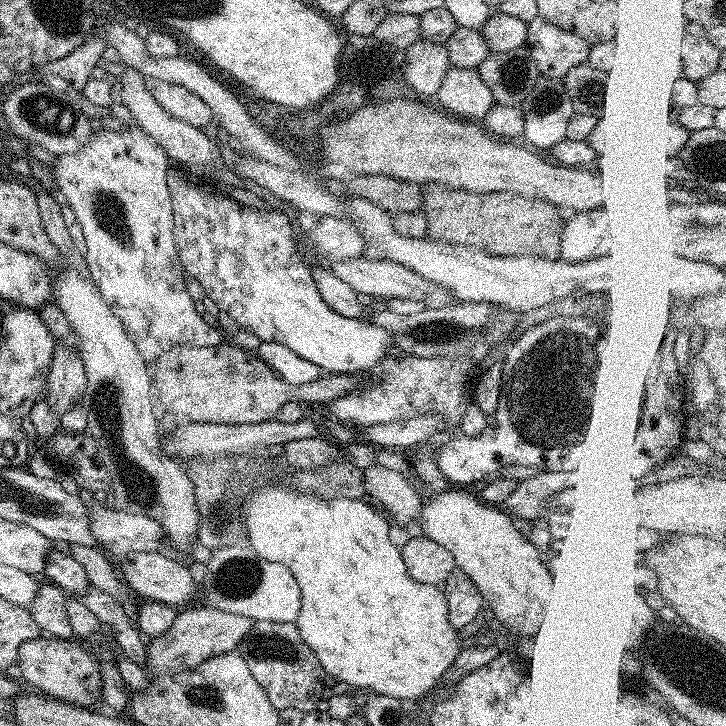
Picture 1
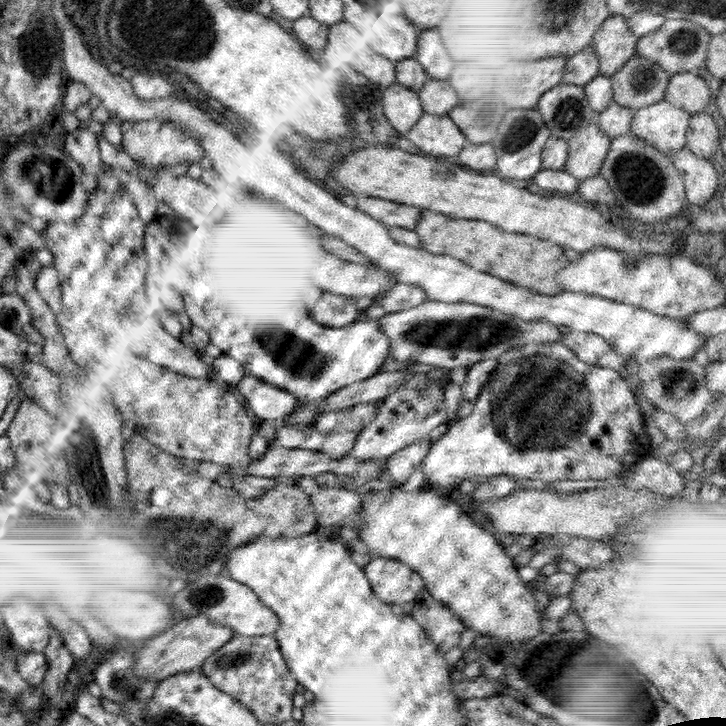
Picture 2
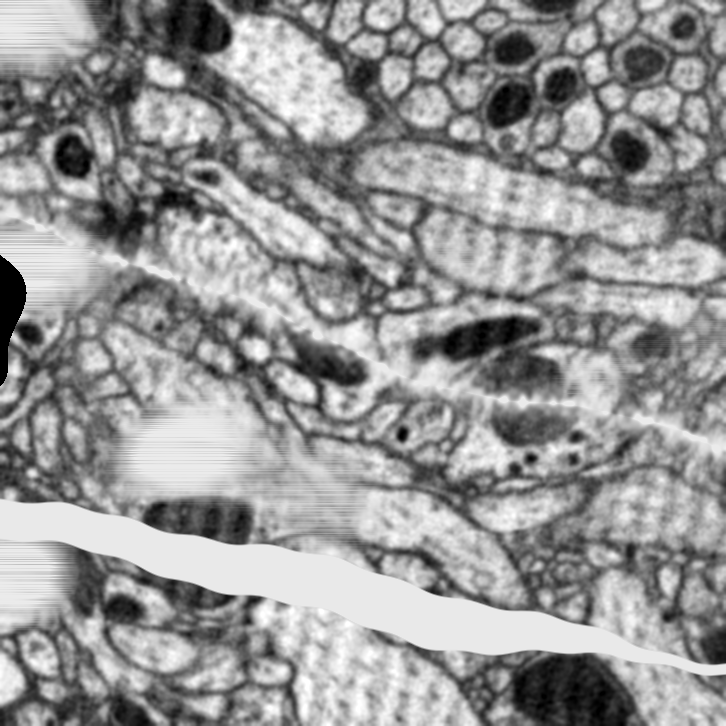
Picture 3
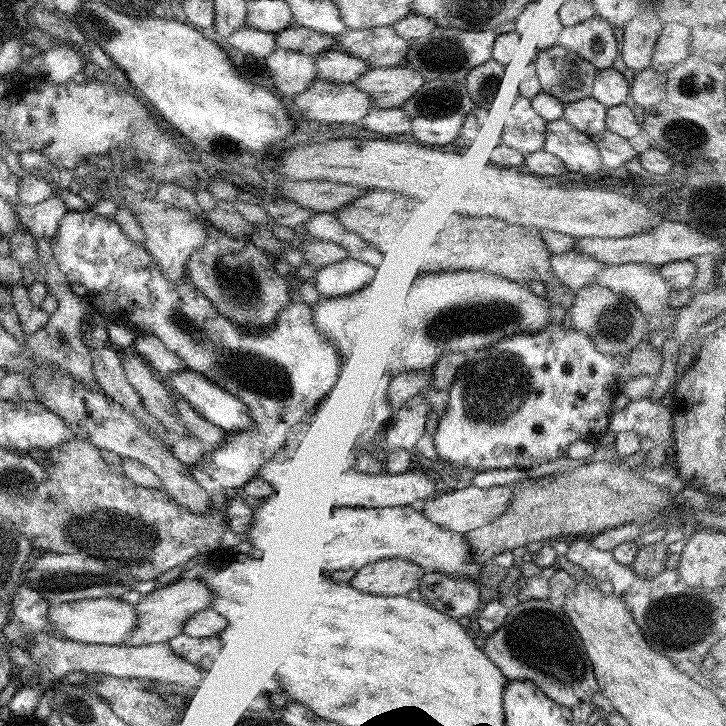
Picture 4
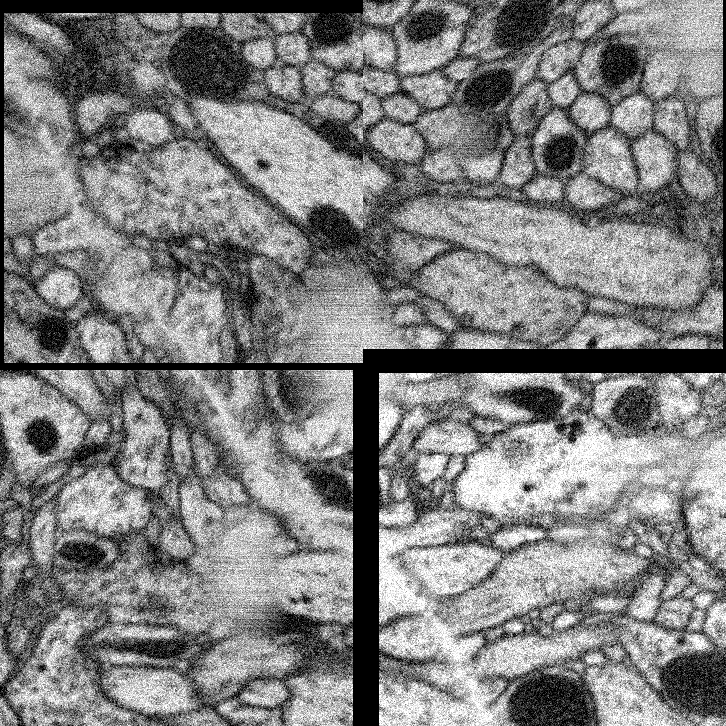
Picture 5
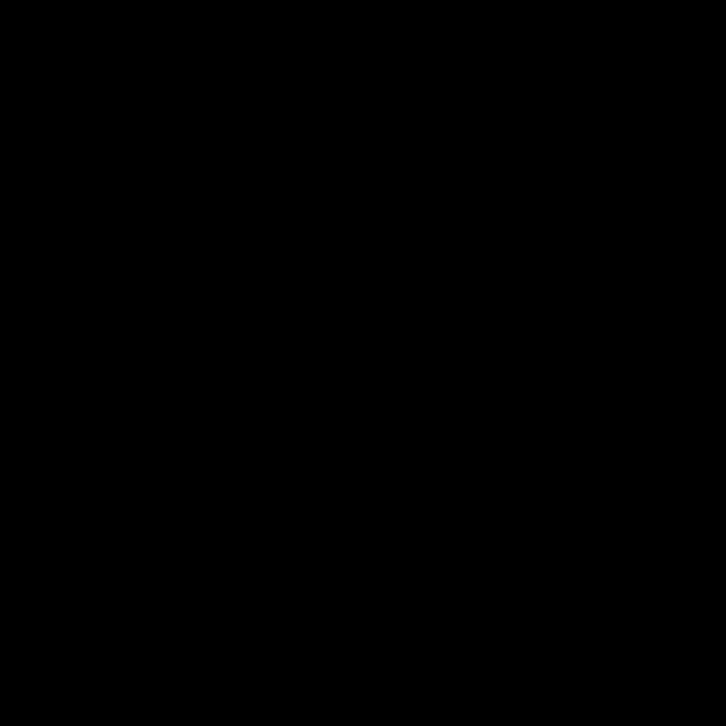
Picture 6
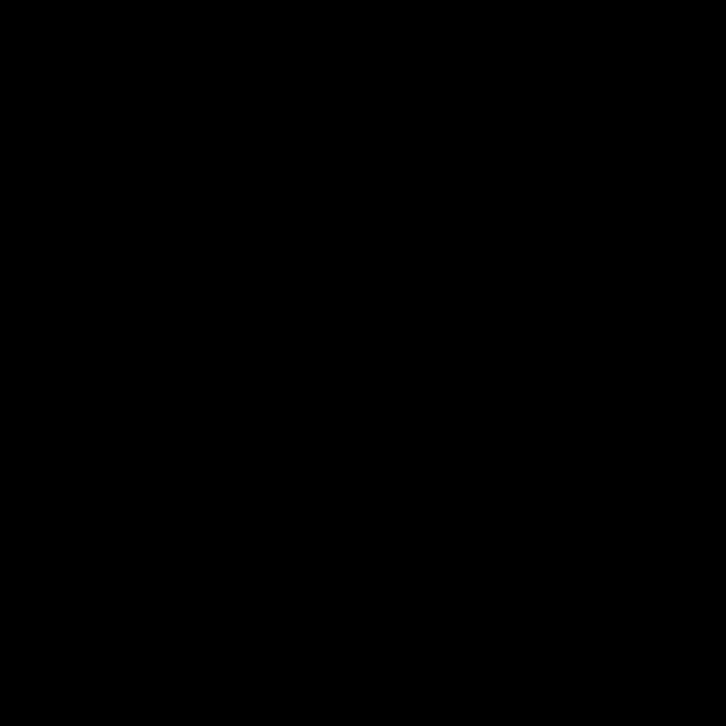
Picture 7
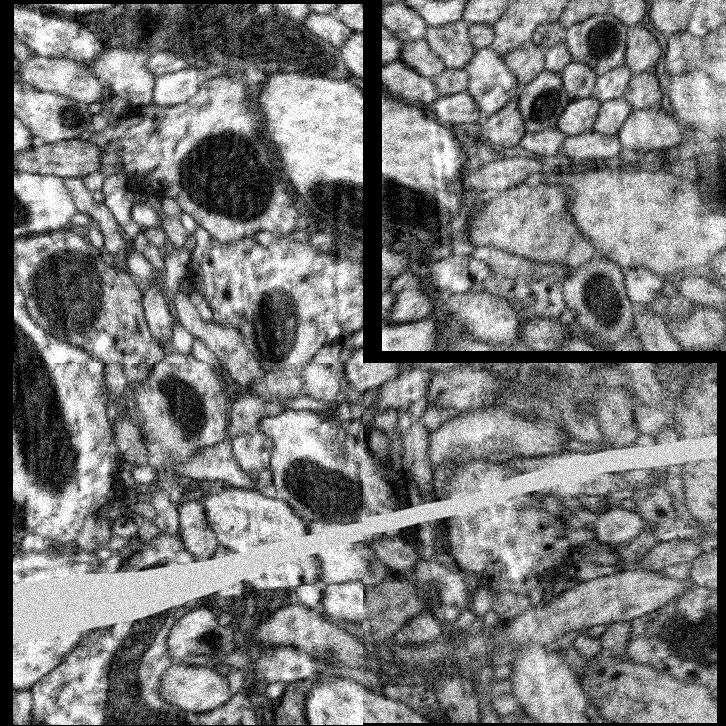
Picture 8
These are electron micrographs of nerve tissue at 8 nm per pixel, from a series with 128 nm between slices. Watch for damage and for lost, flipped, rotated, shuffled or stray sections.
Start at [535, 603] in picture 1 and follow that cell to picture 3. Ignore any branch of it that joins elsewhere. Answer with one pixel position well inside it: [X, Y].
[406, 521]

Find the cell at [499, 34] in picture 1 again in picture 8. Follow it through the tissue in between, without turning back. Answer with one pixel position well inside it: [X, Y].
[451, 44]

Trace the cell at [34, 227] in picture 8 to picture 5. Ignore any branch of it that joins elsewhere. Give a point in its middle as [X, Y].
[62, 287]

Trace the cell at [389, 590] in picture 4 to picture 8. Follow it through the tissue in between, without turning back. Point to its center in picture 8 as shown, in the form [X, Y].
[354, 603]

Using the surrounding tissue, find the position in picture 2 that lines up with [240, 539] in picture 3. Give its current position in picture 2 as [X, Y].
[228, 552]

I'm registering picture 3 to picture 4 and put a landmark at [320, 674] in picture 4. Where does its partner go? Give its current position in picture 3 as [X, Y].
[336, 718]

